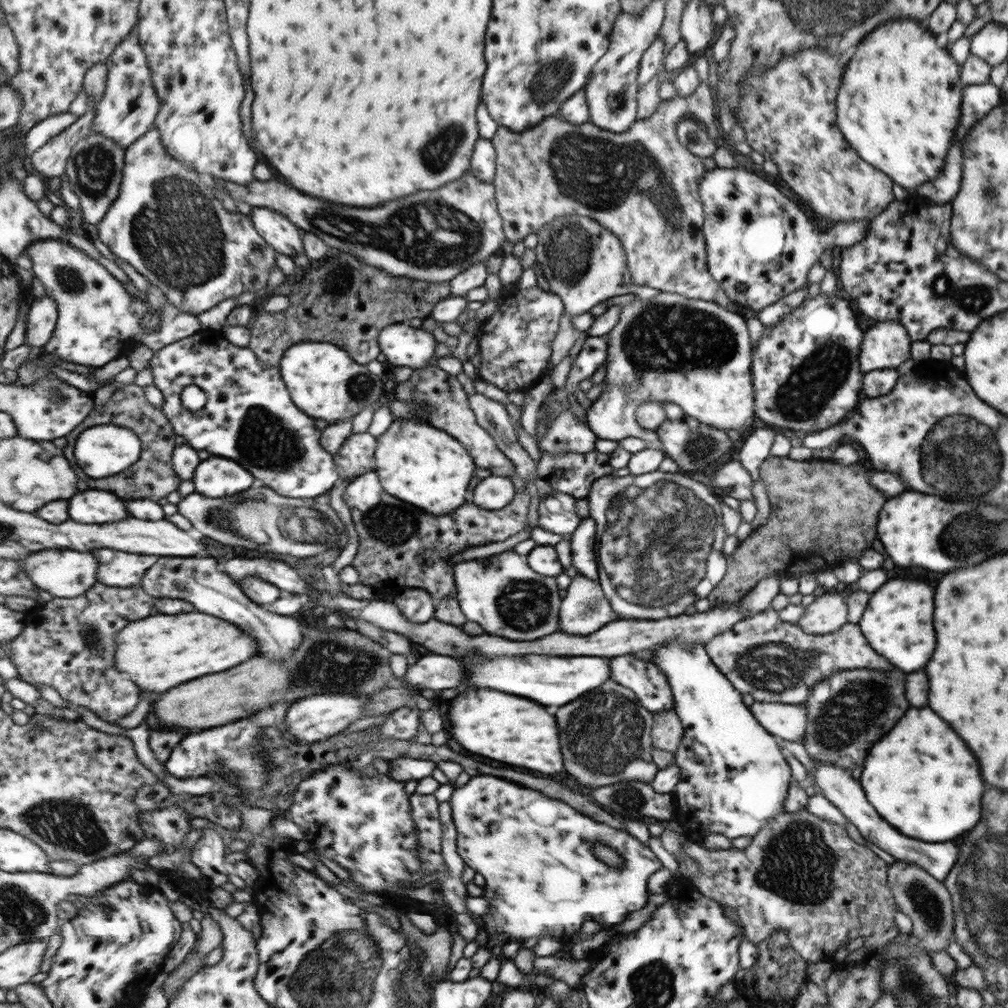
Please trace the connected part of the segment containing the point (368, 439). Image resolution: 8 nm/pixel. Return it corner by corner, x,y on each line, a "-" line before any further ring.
368,431
351,433
348,442
340,450
338,459
342,463
343,476
361,476
372,471
370,460
374,458
376,438
370,436

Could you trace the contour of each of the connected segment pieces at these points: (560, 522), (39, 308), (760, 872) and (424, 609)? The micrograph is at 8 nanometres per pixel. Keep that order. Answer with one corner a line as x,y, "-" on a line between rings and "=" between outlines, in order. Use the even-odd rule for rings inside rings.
552,490
539,502
539,528
554,534
572,535
582,522
574,504
576,498
572,495
=
50,295
36,299
28,318
27,344
35,346
34,350
45,347
57,330
59,316
59,304
=
806,809
800,812
785,811
772,818
743,850
735,847
706,849
702,843
689,840
682,844
682,848
698,863
700,873
698,877
692,877
696,886
708,898
735,908
743,922
745,938
756,946
771,934
776,934
776,930
783,930
789,938
789,945
795,946
810,963
834,956
846,940
864,938
864,945
871,948
883,946
899,934
894,923
898,904
888,883
889,864
865,845
856,843
845,827
818,818
=
412,588
399,592
392,601
401,610
404,618
413,623
424,624
435,613
436,600
426,590

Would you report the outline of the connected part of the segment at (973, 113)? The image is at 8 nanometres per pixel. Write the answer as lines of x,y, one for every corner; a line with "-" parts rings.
989,81
984,85
971,85
964,93
963,102
963,123
969,129
988,116
990,110
1000,106
1001,94
1004,90
996,86
996,82

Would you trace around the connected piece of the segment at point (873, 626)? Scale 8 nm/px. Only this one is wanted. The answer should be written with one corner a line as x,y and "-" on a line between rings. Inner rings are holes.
890,580
872,594
868,608
857,625
862,628
863,634
876,653
886,658
895,668
904,673
911,673
924,668
936,648
932,610
934,610
934,590
928,584
916,582
916,580

